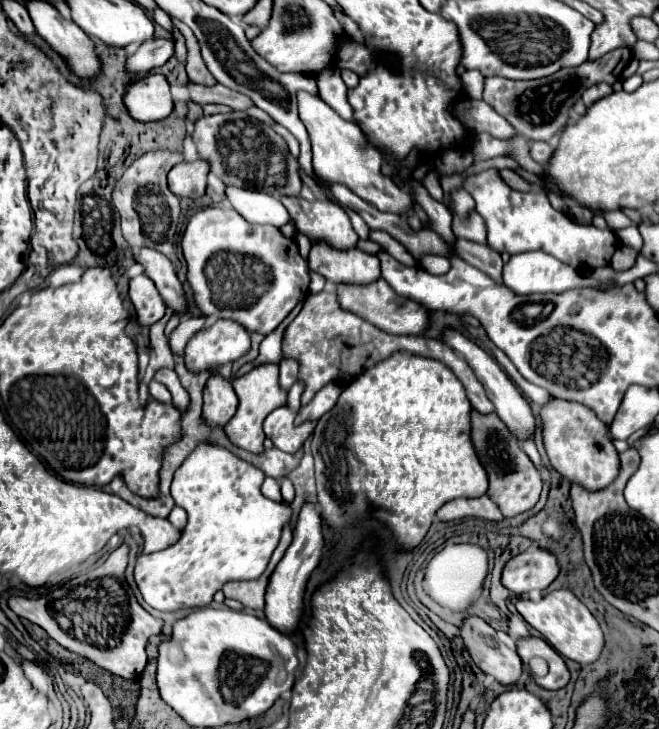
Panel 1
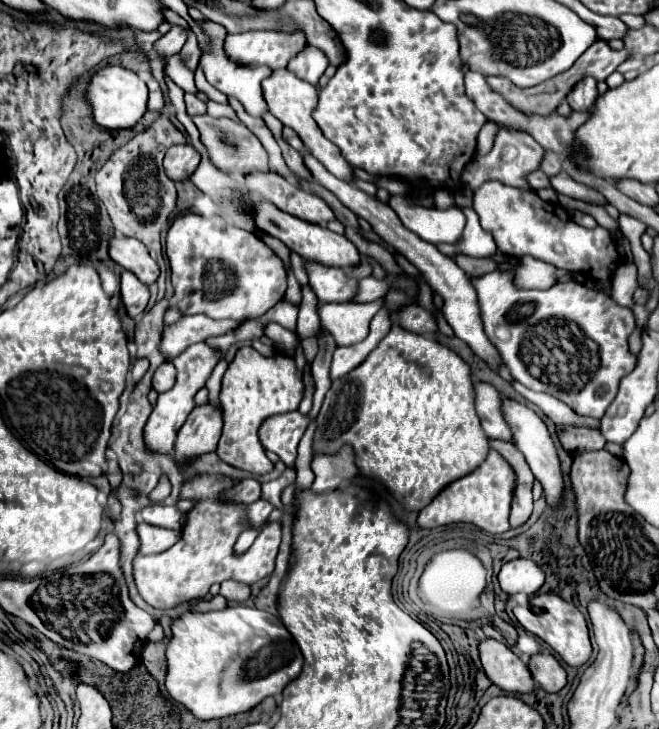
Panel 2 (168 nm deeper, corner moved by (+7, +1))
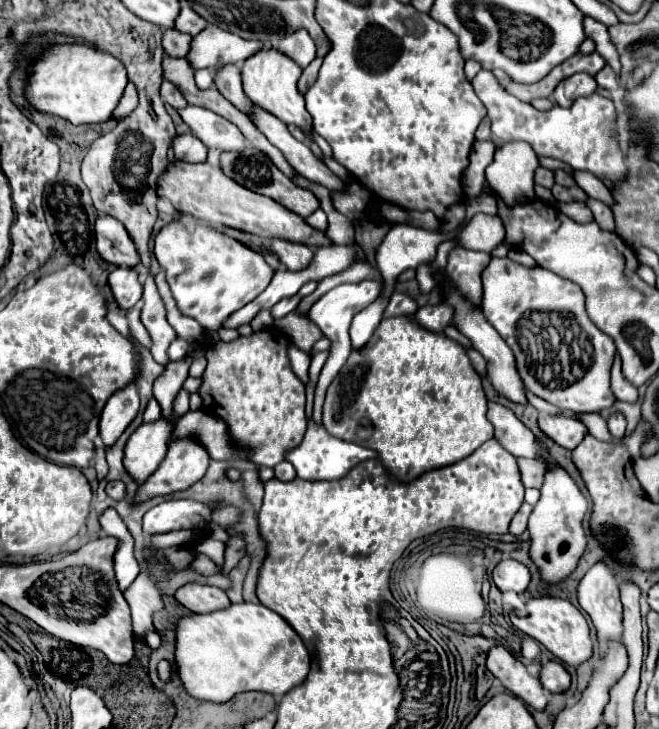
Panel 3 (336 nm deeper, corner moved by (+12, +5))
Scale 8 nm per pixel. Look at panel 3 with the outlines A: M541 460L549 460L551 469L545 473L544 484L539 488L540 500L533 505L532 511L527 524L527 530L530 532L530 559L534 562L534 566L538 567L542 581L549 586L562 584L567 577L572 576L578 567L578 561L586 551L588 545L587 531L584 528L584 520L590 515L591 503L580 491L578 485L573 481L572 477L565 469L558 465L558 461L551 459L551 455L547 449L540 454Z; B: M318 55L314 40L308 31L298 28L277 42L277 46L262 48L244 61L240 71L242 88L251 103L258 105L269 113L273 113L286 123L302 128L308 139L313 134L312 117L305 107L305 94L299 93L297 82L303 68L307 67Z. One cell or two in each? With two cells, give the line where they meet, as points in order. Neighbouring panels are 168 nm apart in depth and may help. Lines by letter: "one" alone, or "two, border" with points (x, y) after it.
A: one
B: two, border (277, 46), (279, 50), (303, 67)

